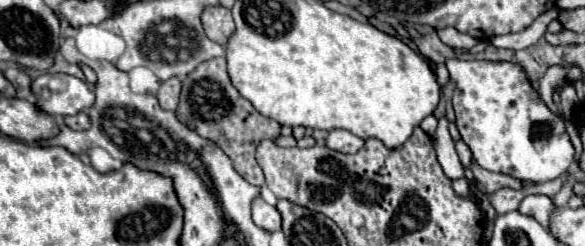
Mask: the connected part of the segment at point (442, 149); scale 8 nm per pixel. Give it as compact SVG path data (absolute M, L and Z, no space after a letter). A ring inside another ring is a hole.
M445 117L439 119L439 127L437 127L437 131L435 131L433 141L435 141L435 151L437 151L439 163L441 163L441 167L443 167L443 173L445 173L451 181L455 181L455 179L465 177L465 169L463 169L463 165L461 165L461 161L459 161L459 157L457 157L455 143L453 143L453 139L451 139L451 135L449 135L447 125L449 125L449 121L447 121Z

